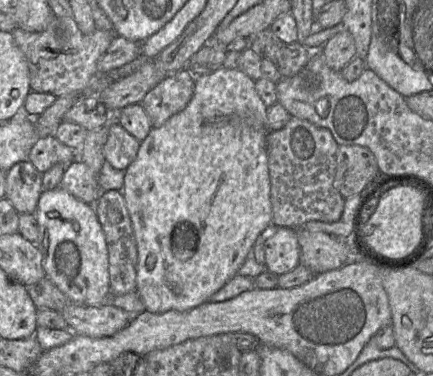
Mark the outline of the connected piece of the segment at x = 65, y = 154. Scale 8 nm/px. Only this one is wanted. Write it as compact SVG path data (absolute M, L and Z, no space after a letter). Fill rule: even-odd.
M55 136L38 139L30 150L28 161L40 172L44 173L55 164L65 166L77 160L79 152L61 143Z

